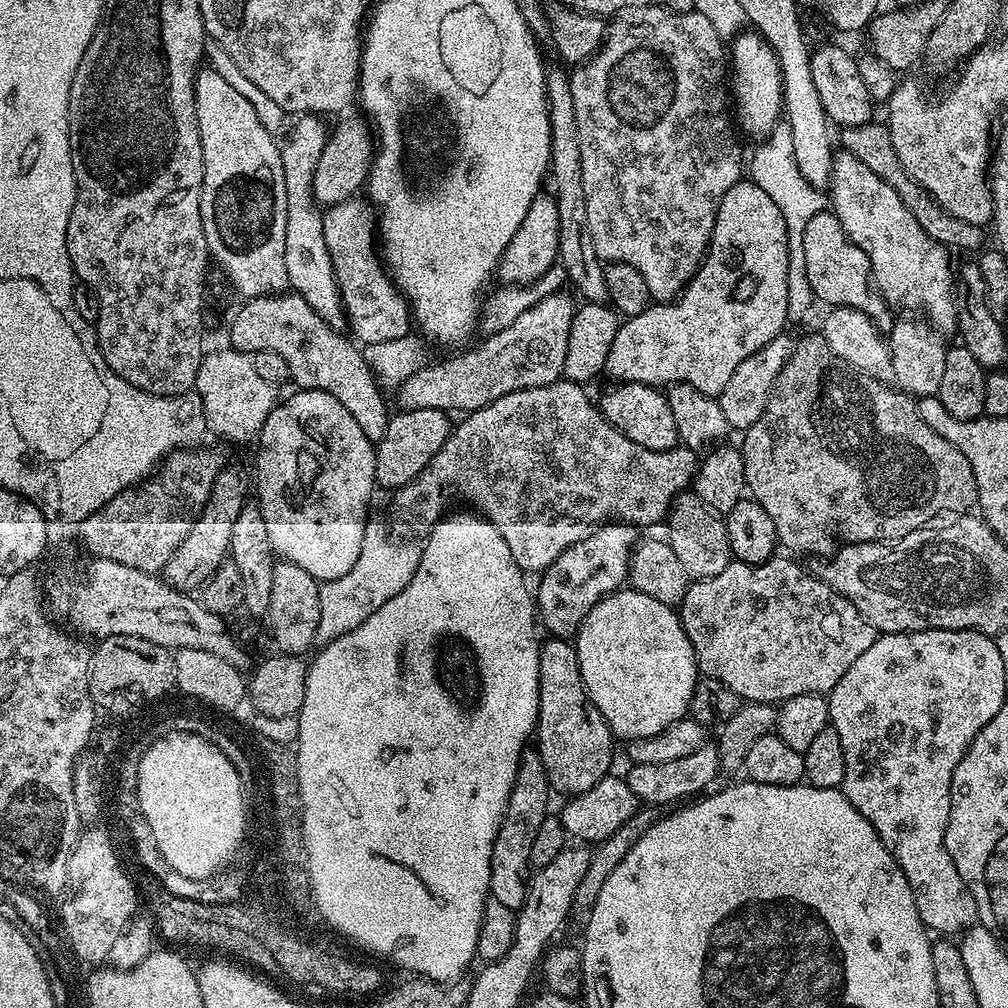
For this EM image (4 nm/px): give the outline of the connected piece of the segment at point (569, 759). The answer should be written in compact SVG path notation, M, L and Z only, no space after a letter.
M564 638L545 639L540 649L540 705L534 744L549 785L568 798L598 786L601 778L613 771L612 743L614 737L606 718L588 697L582 682L575 643Z

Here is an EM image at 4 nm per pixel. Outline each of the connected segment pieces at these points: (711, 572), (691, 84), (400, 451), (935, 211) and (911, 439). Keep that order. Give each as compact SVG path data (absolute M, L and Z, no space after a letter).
M685 490L672 503L672 510L666 517L668 545L678 554L678 562L686 569L689 581L714 578L726 570L734 557L730 538L728 537L727 523L712 509L707 508L695 494L695 491Z
M656 2L649 3L647 8L635 9L623 18L613 19L599 52L585 60L570 76L574 118L578 118L578 138L582 146L582 194L586 198L586 214L590 217L590 238L594 238L594 250L600 255L601 261L614 264L626 262L634 266L634 270L646 278L646 286L650 286L650 294L656 302L675 300L692 281L692 276L700 269L700 263L708 252L722 198L726 190L730 190L730 186L741 180L746 172L746 156L740 153L740 144L736 141L737 129L730 115L729 76L726 44L718 30L714 30L713 24L700 12L672 12Z
M431 408L430 410L400 410L389 415L388 425L386 426L386 434L374 445L376 457L374 458L374 474L376 475L376 483L382 489L389 488L395 490L406 486L414 478L418 478L418 474L422 474L422 470L426 470L426 466L434 458L434 454L438 454L438 450L442 450L442 446L446 442L446 438L454 427L449 413Z
M873 120L862 126L845 128L841 131L841 147L854 154L860 161L866 163L874 174L878 174L888 185L898 190L899 197L902 198L911 213L918 219L919 225L930 234L935 241L947 248L960 248L962 250L977 251L982 245L985 232L979 225L963 222L960 218L954 218L950 213L943 211L929 192L925 190L916 180L907 174L904 167L900 165L900 159L894 150L893 139L890 137L889 128L885 123Z
M822 334L816 336L804 336L801 340L795 341L790 358L786 366L782 366L782 374L772 387L770 398L762 410L762 418L754 422L754 426L743 429L744 444L742 451L744 454L744 482L751 499L757 500L774 518L774 530L777 541L784 544L792 552L809 552L812 556L824 556L828 558L833 555L841 546L846 544L869 544L879 540L891 542L901 540L911 531L931 525L944 511L952 512L957 508L960 514L967 513L968 508L977 503L976 499L976 475L962 450L958 450L955 444L946 442L942 434L935 428L931 428L926 422L922 422L922 414L918 414L916 400L909 396L907 392L900 391L899 388L891 384L883 384L876 381L864 372L843 361L834 351L830 350L827 340Z

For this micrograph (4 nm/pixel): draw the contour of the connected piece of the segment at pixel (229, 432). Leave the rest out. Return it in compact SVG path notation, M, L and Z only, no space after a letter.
M226 348L218 352L209 351L195 379L195 395L198 394L202 414L207 426L216 434L236 442L252 439L260 432L266 418L278 403L275 385L264 381L255 372L254 364L247 353Z

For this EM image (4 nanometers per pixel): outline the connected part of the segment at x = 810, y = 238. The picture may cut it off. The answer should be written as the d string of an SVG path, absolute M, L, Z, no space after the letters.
M830 210L816 214L806 222L803 235L803 254L806 261L806 274L810 281L813 297L820 303L826 303L829 307L851 307L863 310L876 323L881 333L892 331L894 314L884 298L878 294L873 295L870 304L871 264L851 242L837 216Z

